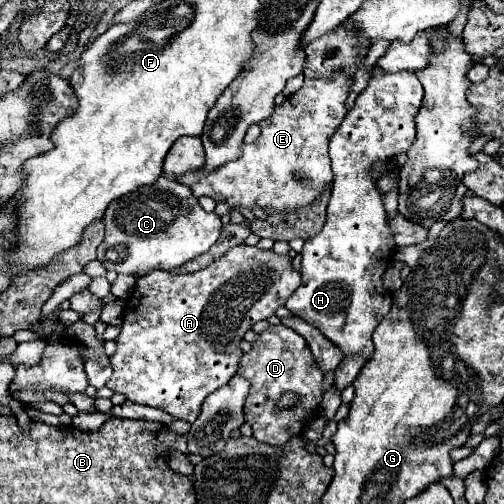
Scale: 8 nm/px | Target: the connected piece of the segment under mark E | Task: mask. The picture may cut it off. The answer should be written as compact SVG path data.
M340 70L332 72L330 78L304 78L304 86L288 96L280 106L276 106L274 114L268 120L260 122L262 134L254 144L244 144L242 158L220 166L216 172L212 172L212 176L200 176L200 170L192 170L184 176L178 176L176 180L182 180L182 184L190 186L196 198L210 196L214 202L226 202L232 208L240 206L248 210L262 208L272 212L292 212L296 208L312 204L326 188L332 186L332 162L328 158L328 142L348 112L346 98L350 82L352 76L346 76Z

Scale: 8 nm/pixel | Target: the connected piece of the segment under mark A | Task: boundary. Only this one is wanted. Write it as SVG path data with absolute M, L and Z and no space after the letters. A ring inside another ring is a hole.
M246 244L228 250L222 258L214 260L212 266L198 272L172 274L156 270L138 278L126 300L122 332L116 338L118 350L110 358L114 374L106 386L112 392L124 394L130 402L162 408L174 418L192 424L198 418L206 396L224 386L238 372L242 358L240 342L244 340L244 334L258 320L274 316L276 308L284 306L298 286L300 272L292 268L290 256L278 256L272 250L260 250Z

